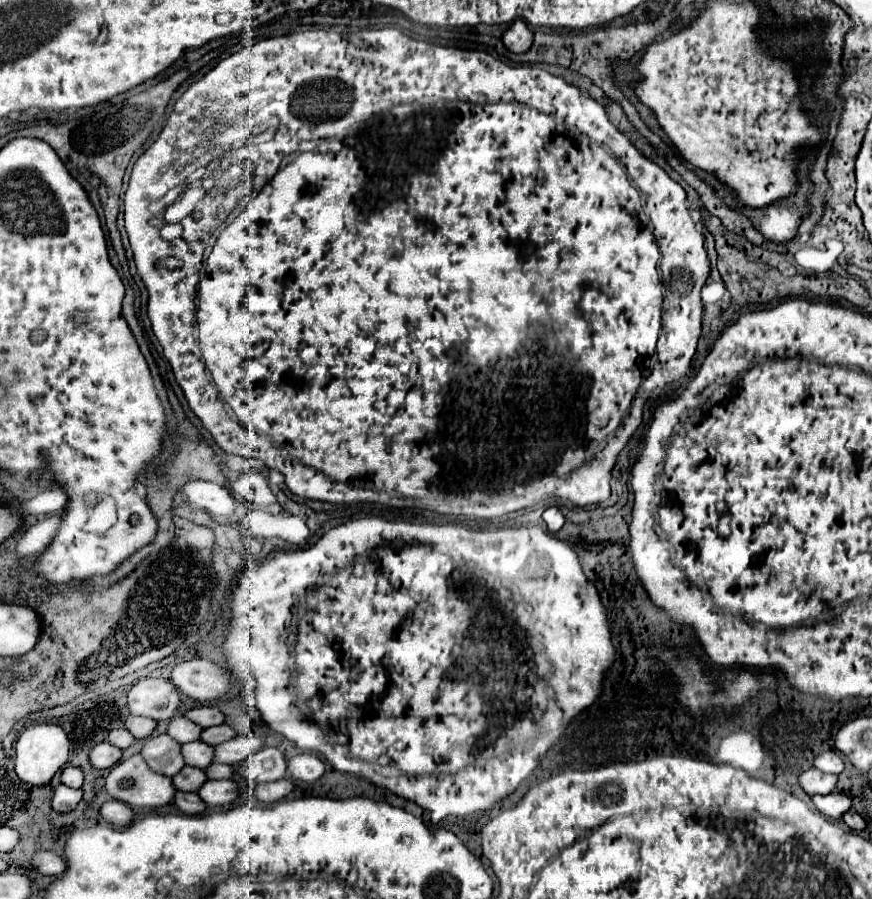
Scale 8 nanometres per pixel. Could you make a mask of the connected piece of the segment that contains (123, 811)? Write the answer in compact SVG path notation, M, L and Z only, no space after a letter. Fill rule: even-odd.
M105 801L101 805L101 815L103 815L103 819L107 819L109 823L119 825L119 827L127 825L133 819L131 807L125 803L119 803L119 801Z

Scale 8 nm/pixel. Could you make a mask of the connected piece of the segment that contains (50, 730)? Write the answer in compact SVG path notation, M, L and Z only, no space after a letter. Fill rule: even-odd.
M35 723L29 725L17 739L15 743L15 773L19 775L21 781L31 783L31 785L47 785L53 775L67 763L67 753L69 753L69 737L67 733L53 723Z

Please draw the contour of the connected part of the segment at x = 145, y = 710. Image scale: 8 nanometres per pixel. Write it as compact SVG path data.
M141 679L127 695L127 709L131 715L143 715L155 721L169 719L179 703L179 693L167 679Z

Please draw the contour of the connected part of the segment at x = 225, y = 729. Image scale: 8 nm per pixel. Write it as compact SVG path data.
M223 723L223 725L215 725L215 727L203 729L201 741L207 743L207 745L211 745L211 747L215 747L215 745L219 745L219 743L223 743L223 741L229 741L233 735L235 735L235 731L233 731L229 725Z

